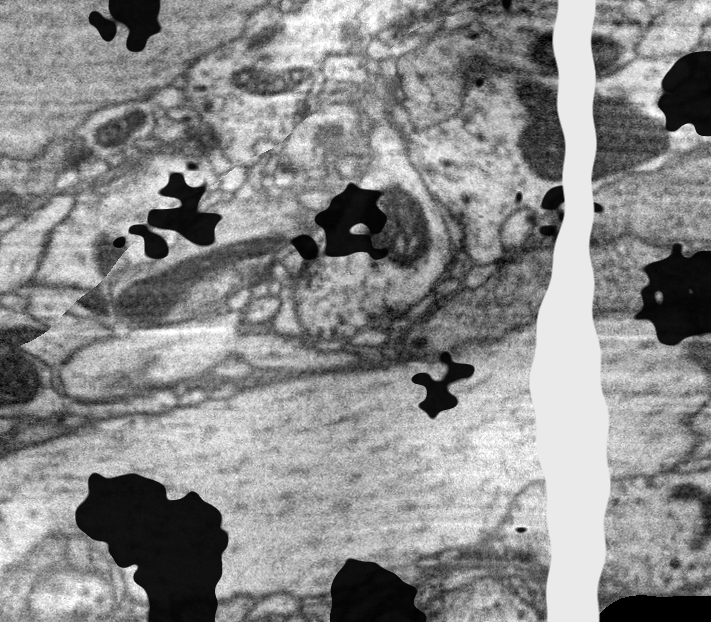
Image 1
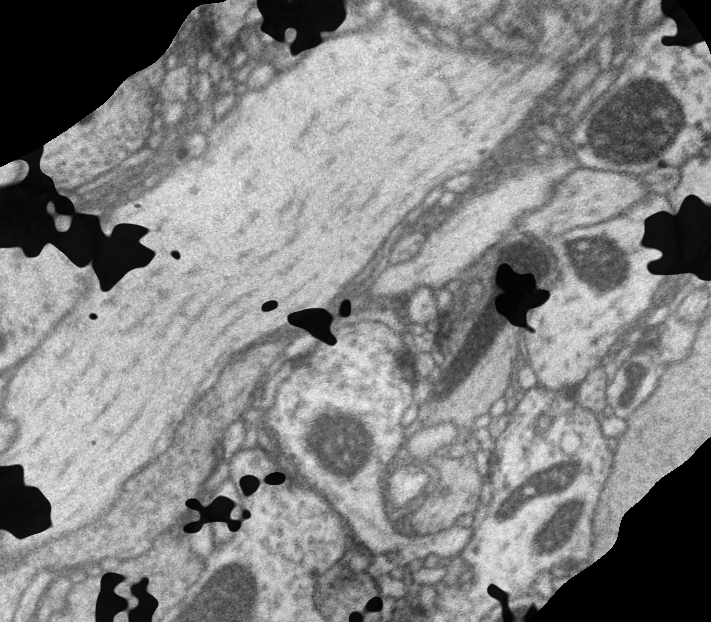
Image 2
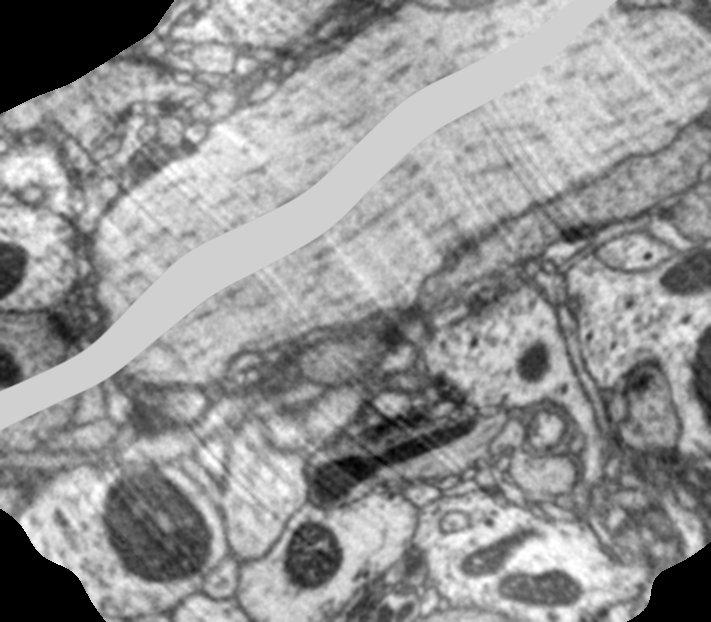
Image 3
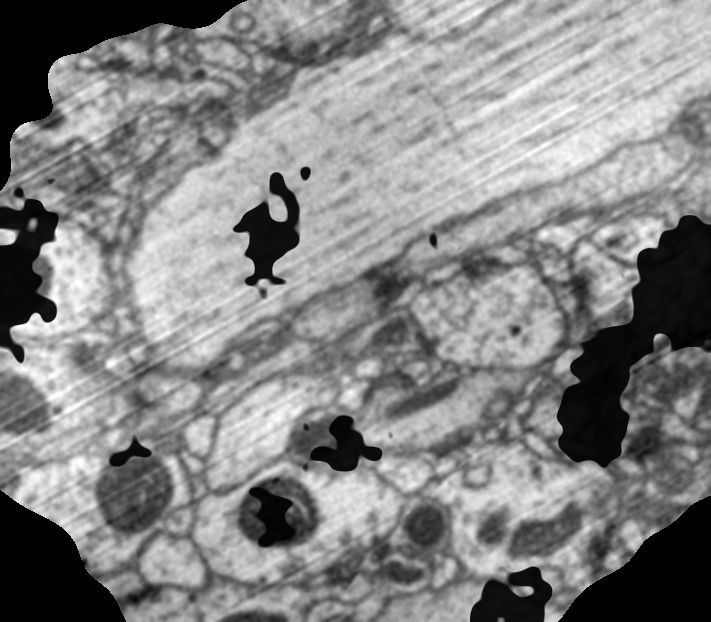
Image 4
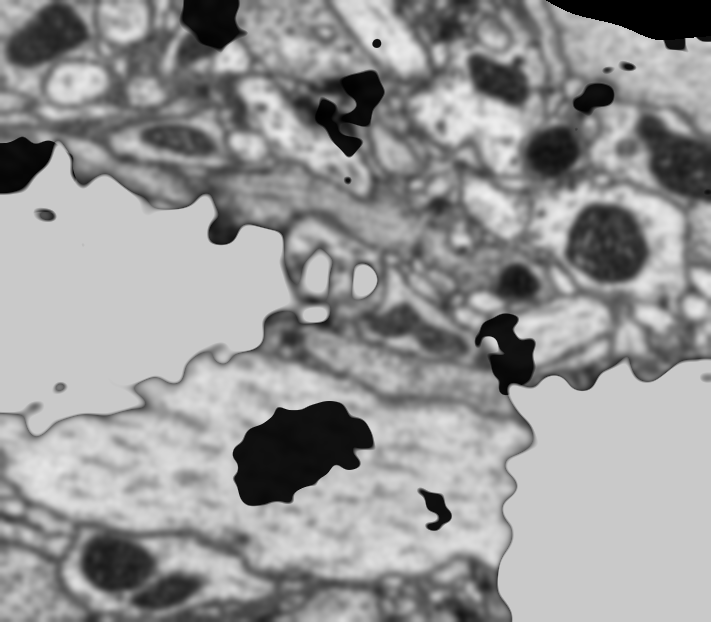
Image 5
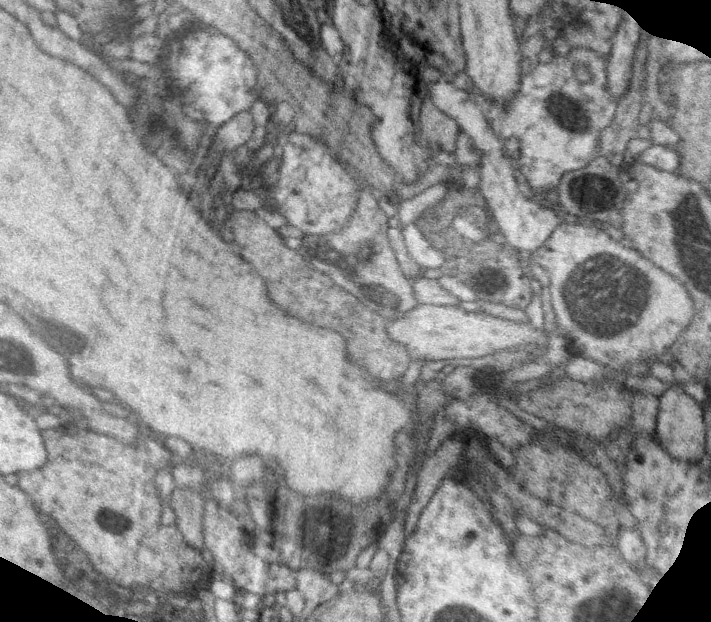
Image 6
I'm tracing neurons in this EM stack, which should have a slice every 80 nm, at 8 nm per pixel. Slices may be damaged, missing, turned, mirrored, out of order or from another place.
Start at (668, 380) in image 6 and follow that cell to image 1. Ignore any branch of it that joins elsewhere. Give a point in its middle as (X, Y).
(18, 256)

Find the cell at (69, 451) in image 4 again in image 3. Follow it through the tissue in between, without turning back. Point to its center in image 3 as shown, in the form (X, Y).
(99, 433)

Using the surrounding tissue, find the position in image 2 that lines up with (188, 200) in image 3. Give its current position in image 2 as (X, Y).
(334, 109)

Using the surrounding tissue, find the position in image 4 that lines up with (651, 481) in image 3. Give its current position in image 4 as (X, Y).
(677, 410)

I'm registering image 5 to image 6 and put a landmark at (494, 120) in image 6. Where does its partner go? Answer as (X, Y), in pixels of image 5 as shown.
(442, 124)

